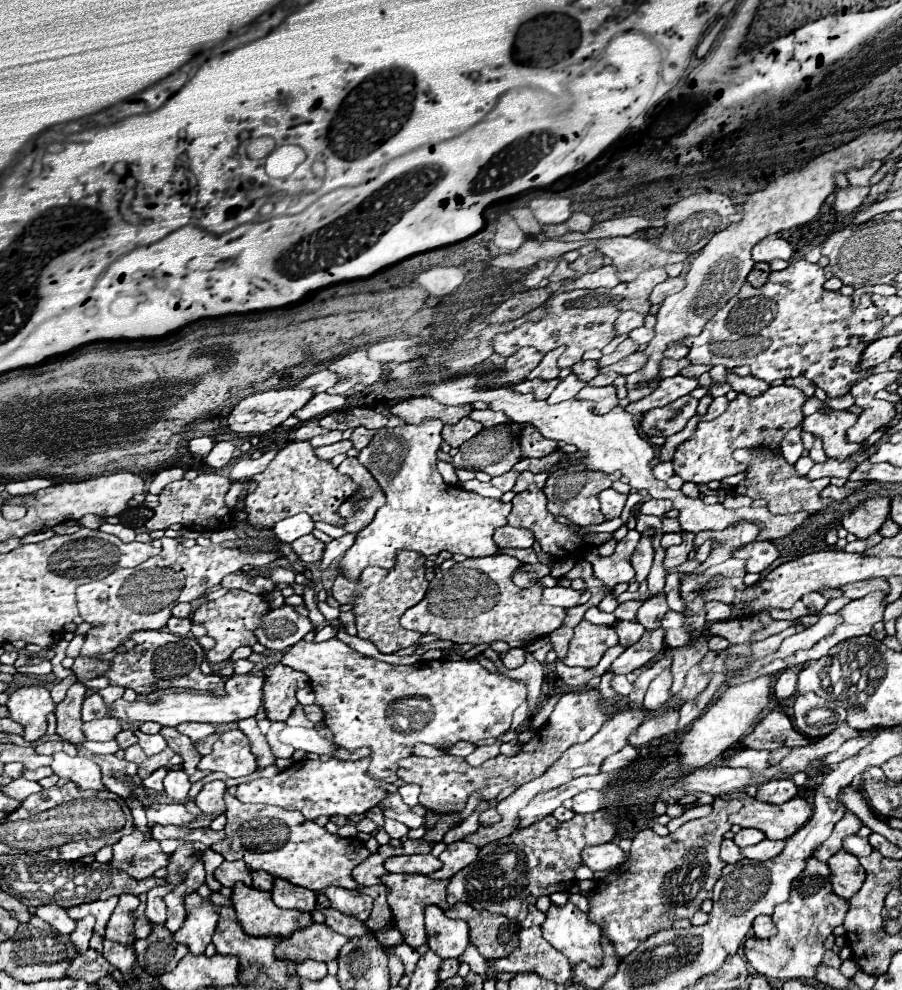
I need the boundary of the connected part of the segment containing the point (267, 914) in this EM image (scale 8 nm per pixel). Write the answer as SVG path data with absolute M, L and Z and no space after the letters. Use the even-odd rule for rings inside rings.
M242 882L232 888L232 906L240 926L250 936L290 938L292 932L312 924L312 916L308 912L282 910L272 902L268 892L254 890Z

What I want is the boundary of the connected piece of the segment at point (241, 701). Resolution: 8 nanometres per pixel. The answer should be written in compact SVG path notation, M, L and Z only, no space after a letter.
M244 674L232 676L224 684L224 694L216 696L202 690L178 690L178 692L156 692L154 696L138 696L128 702L118 698L112 706L106 704L108 716L114 716L120 722L158 722L162 726L178 726L182 722L210 722L210 724L228 724L240 722L244 718L256 716L264 700L264 676Z

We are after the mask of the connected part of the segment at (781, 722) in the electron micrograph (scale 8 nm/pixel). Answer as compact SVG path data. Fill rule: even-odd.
M784 712L766 714L744 738L744 746L754 750L778 750L782 746L794 748L806 744L810 744L810 738L796 732L790 718Z

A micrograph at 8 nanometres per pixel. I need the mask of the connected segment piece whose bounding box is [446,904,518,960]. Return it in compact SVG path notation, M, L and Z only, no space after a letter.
M456 904L450 910L446 910L448 918L460 918L466 920L470 926L470 942L478 948L478 952L492 960L502 958L512 952L512 948L518 946L517 939L511 938L508 944L502 944L498 940L498 930L508 922L502 914L490 914L486 910L474 910L468 904Z

